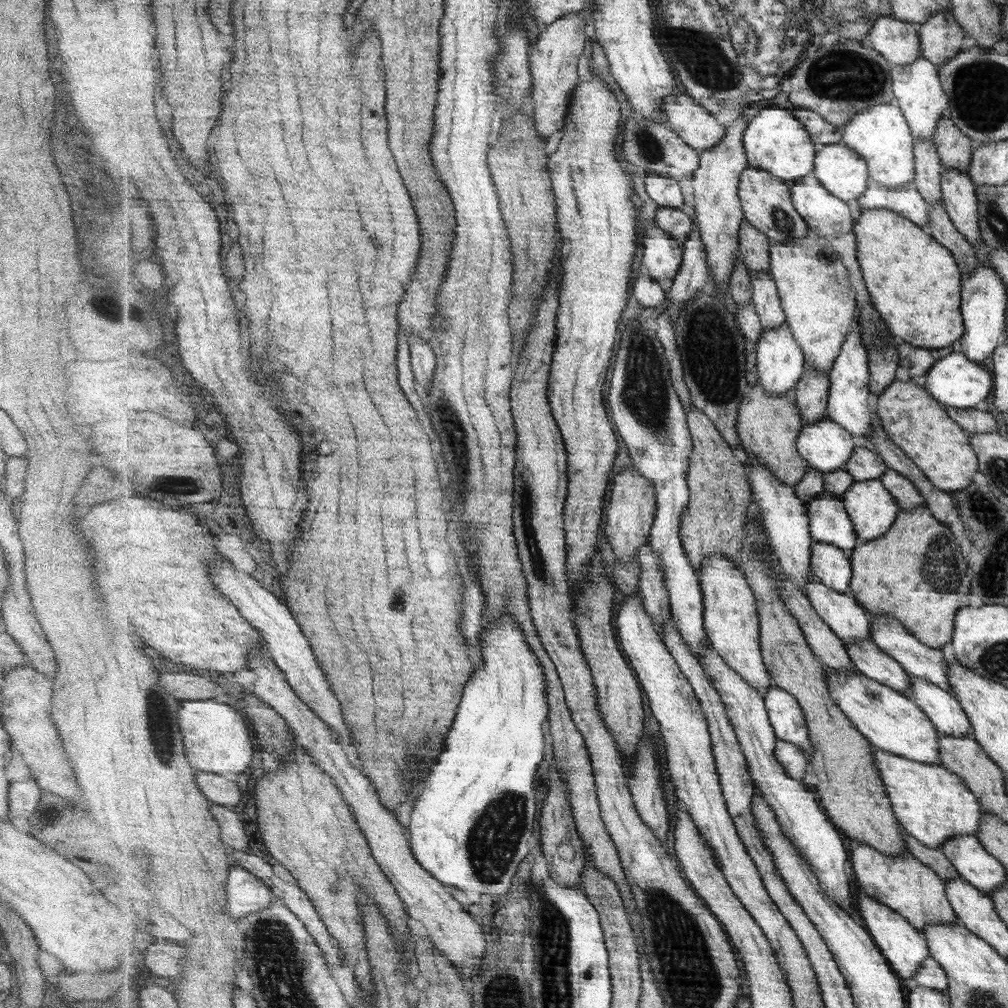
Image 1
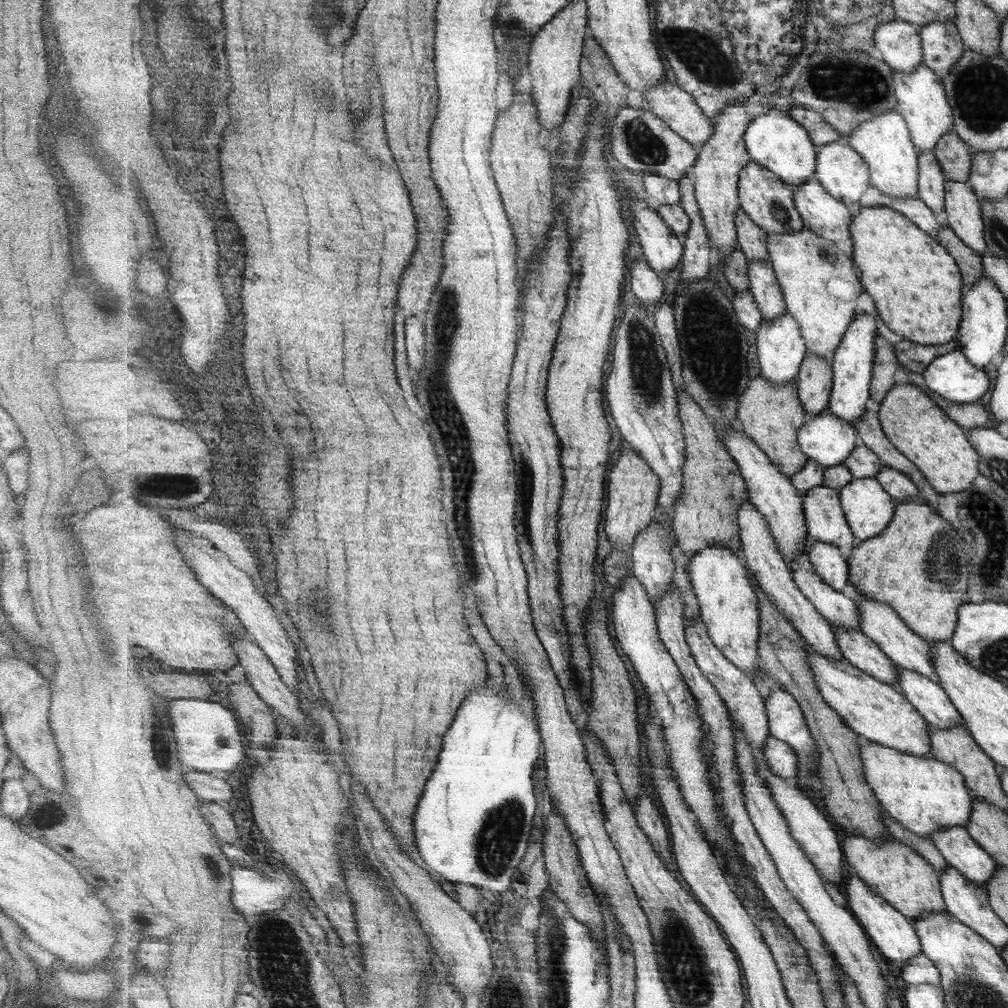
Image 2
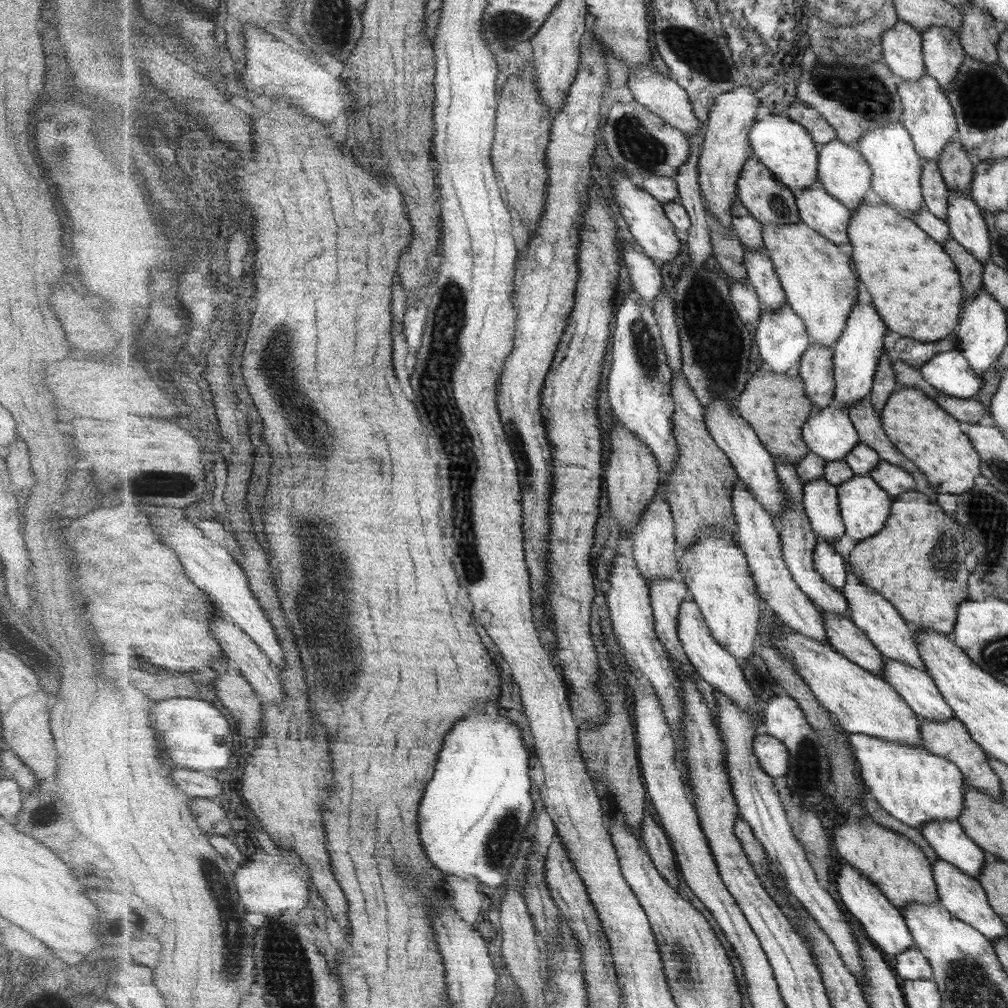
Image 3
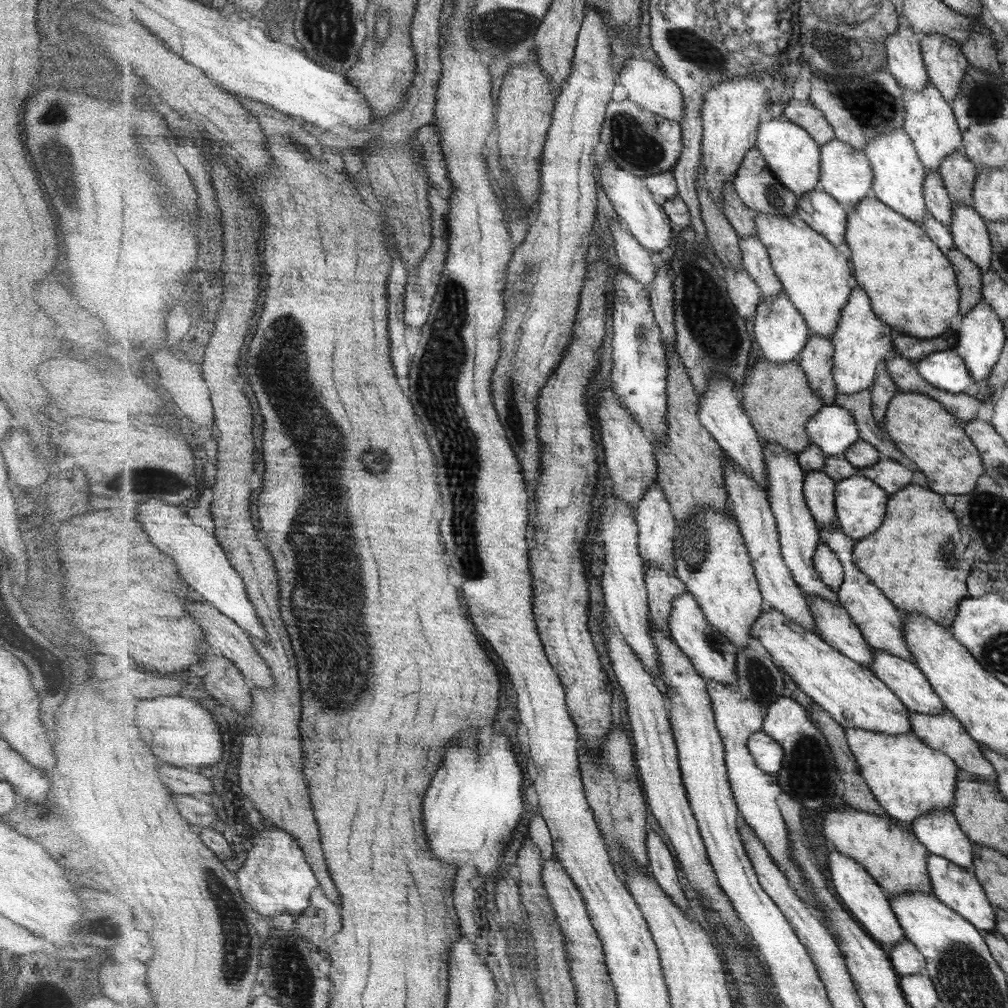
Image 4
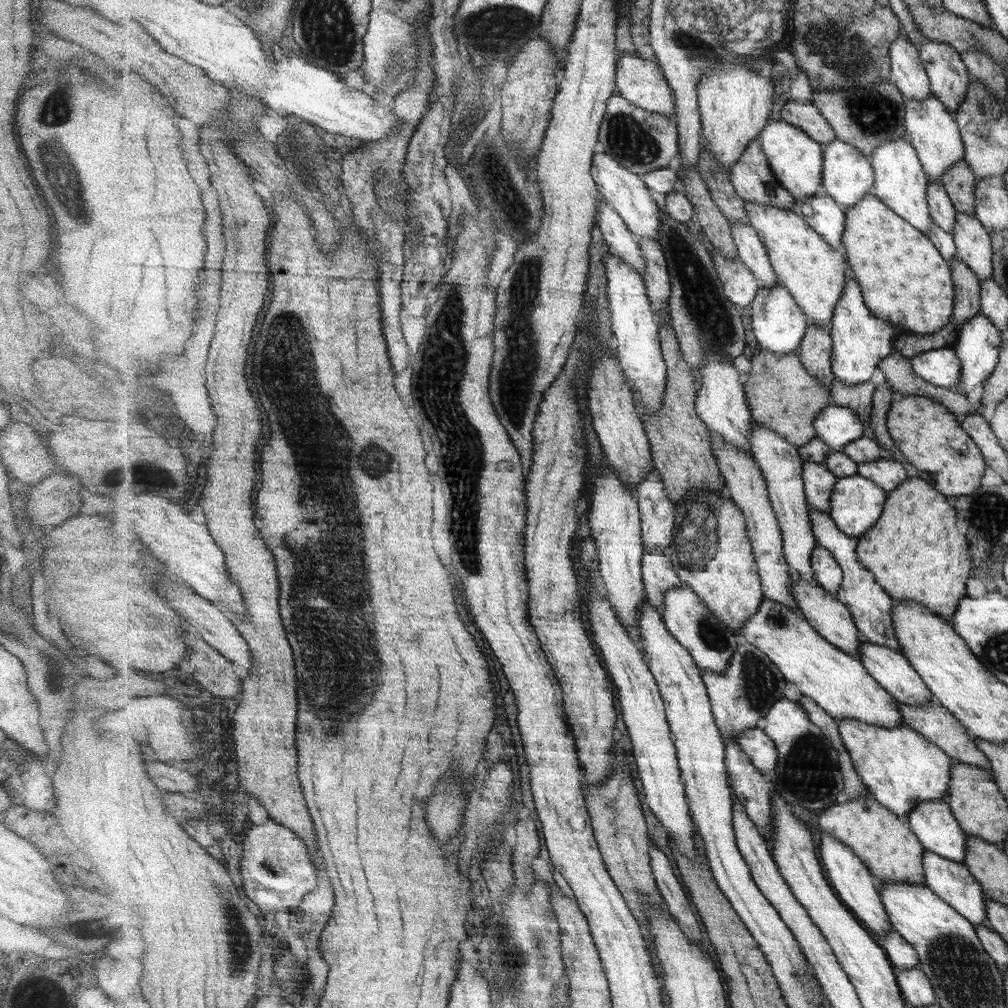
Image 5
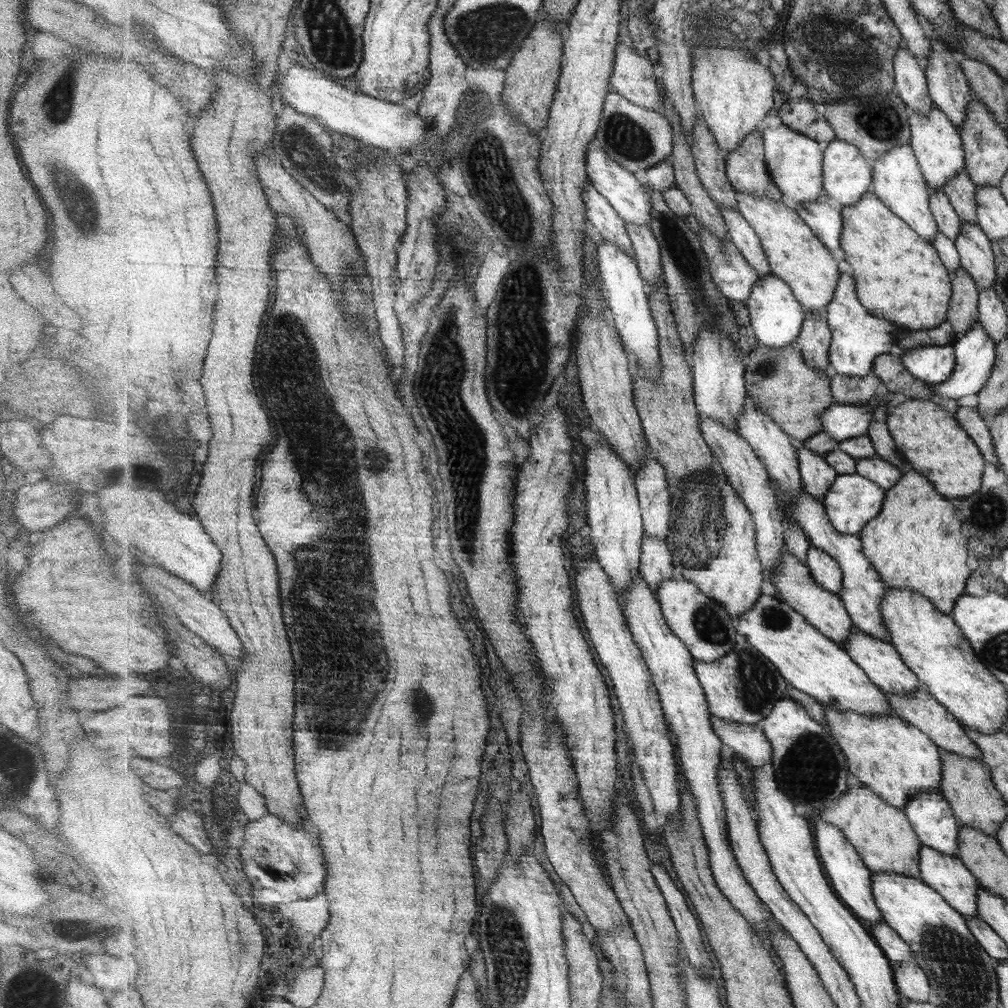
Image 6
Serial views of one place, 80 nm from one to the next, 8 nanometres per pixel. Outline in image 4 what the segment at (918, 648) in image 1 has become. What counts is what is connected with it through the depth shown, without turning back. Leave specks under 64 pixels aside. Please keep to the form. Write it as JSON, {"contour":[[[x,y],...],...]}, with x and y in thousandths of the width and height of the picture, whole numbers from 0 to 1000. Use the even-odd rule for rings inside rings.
{"contour":[[[814,523],[813,527],[815,530],[813,536],[824,542],[837,562],[838,575],[830,587],[833,598],[841,605],[845,615],[856,626],[863,640],[867,644],[884,647],[885,650],[896,652],[898,655],[906,656],[909,659],[907,648],[903,646],[902,639],[899,636],[900,619],[898,611],[890,603],[887,596],[875,586],[875,583],[872,583],[847,557],[846,536],[832,523],[829,525]]]}

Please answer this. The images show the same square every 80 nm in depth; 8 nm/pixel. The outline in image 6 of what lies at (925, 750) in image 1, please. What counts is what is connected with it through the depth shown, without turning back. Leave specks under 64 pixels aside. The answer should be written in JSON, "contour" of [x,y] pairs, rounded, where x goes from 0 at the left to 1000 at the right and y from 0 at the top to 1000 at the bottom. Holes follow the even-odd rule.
{"contour":[[[756,589],[745,607],[735,611],[730,623],[733,632],[741,634],[759,650],[784,680],[804,688],[818,701],[869,711],[887,708],[882,690],[844,653],[843,648],[771,591]]]}

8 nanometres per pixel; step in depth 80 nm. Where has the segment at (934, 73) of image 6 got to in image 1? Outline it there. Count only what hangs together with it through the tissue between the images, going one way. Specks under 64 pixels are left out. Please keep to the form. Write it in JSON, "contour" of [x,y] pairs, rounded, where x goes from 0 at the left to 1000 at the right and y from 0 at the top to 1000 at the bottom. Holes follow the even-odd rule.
{"contour":[[[938,9],[913,26],[911,34],[917,58],[931,67],[947,59],[960,44],[960,35],[951,25],[944,10]]]}

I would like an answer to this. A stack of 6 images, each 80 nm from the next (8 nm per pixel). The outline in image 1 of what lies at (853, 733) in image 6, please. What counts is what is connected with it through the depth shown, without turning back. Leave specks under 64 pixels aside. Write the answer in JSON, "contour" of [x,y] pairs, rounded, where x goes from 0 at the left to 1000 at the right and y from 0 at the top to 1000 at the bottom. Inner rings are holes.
{"contour":[[[868,742],[867,751],[886,806],[904,829],[924,841],[935,842],[936,836],[944,829],[969,827],[975,800],[954,770],[936,760],[916,758],[872,742]]]}

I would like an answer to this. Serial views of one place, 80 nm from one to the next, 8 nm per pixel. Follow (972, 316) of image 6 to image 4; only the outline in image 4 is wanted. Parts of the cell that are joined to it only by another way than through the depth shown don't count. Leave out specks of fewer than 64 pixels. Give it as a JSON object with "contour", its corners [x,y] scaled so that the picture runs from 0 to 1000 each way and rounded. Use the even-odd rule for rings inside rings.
{"contour":[[[946,244],[946,247],[938,253],[942,255],[947,270],[950,271],[950,282],[954,291],[952,312],[959,312],[975,299],[974,279],[976,270],[957,250],[953,250],[950,244]]]}

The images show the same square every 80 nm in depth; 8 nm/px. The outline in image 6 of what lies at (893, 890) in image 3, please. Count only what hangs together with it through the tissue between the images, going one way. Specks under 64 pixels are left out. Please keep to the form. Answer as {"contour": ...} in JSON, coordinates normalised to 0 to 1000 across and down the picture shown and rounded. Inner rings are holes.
{"contour":[[[854,778],[842,781],[825,803],[817,803],[814,810],[832,820],[848,838],[866,866],[889,865],[913,871],[913,845],[917,838],[903,816],[899,806],[882,798],[871,786]]]}

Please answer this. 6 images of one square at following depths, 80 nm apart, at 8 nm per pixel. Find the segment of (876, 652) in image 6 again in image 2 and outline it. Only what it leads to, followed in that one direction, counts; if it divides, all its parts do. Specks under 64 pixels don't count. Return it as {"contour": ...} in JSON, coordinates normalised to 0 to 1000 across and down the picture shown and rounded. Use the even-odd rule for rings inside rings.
{"contour":[[[891,662],[889,681],[919,711],[922,718],[942,723],[956,718],[954,707],[938,688],[938,684],[925,673],[896,662]]]}

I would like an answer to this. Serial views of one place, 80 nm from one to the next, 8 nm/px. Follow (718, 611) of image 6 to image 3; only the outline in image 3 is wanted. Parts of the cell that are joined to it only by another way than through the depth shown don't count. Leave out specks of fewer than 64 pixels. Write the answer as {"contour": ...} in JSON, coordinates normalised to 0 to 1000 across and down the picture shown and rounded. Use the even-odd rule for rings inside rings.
{"contour":[[[688,594],[679,595],[676,598],[674,607],[674,633],[678,638],[678,643],[690,663],[690,666],[709,684],[718,687],[724,693],[727,693],[736,703],[749,709],[752,713],[757,713],[752,692],[749,690],[740,668],[736,664],[732,653],[717,639],[713,637],[703,624],[694,601]]]}

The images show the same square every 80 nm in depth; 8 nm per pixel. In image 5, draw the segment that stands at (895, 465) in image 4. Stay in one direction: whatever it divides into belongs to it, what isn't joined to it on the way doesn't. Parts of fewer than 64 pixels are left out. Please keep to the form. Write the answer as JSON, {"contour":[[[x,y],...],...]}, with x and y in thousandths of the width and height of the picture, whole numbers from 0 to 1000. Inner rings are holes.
{"contour":[[[879,452],[863,459],[852,460],[851,471],[866,476],[880,488],[890,486],[902,474],[896,460],[886,458]]]}

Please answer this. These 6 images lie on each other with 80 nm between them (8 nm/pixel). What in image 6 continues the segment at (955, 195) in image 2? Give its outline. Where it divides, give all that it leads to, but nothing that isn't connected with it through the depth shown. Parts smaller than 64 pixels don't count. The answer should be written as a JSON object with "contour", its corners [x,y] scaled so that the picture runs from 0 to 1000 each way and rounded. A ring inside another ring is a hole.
{"contour":[[[955,218],[954,229],[947,240],[953,253],[953,265],[967,276],[972,288],[986,285],[990,266],[985,240],[979,231],[970,222]]]}

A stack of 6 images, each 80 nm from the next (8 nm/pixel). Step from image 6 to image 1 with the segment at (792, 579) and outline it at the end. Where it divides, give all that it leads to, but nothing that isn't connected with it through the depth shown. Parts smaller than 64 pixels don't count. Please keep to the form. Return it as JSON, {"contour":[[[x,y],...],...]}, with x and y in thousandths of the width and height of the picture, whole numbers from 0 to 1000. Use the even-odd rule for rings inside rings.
{"contour":[[[858,634],[839,637],[839,642],[853,668],[902,690],[905,670],[888,655],[888,652],[876,647],[868,636]]]}

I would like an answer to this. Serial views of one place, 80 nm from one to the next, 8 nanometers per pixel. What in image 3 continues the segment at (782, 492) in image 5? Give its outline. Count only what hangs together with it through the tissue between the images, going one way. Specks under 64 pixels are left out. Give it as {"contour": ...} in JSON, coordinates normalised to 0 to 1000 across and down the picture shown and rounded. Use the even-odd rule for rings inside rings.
{"contour":[[[768,453],[768,455],[771,469],[773,469],[773,477],[777,479],[777,485],[779,485],[779,491],[781,491],[781,504],[779,504],[779,510],[777,510],[777,522],[776,527],[774,527],[777,538],[777,553],[793,583],[800,587],[805,595],[809,596],[809,599],[815,604],[816,608],[824,607],[824,609],[832,609],[832,611],[842,611],[840,592],[832,584],[820,579],[820,576],[809,562],[808,547],[813,538],[812,528],[808,527],[805,518],[803,518],[799,502],[797,502],[798,482],[793,476],[793,470],[791,470],[792,461],[775,453]]]}

